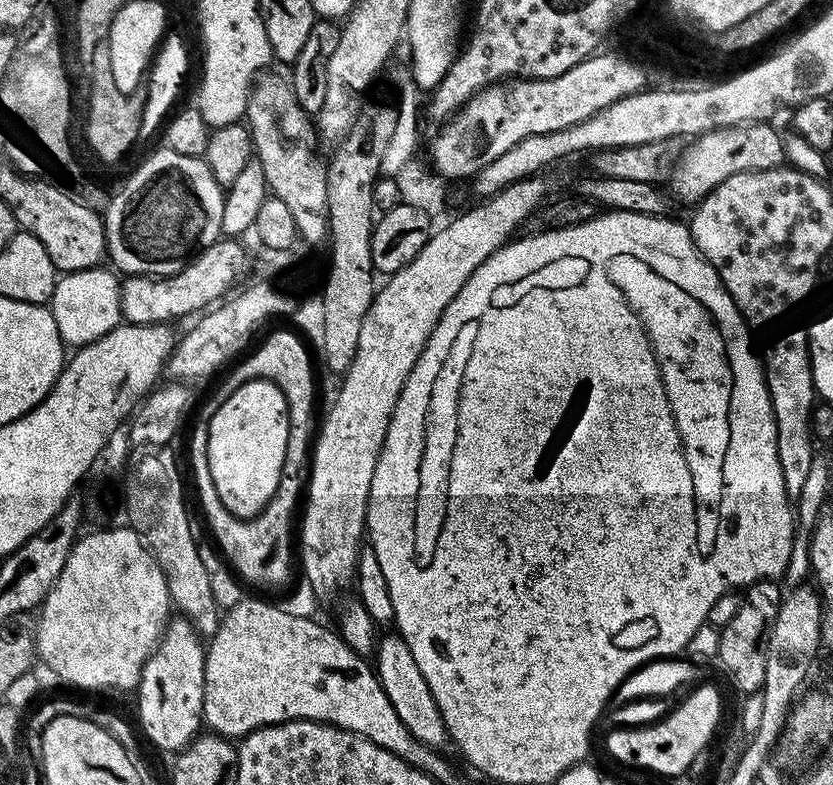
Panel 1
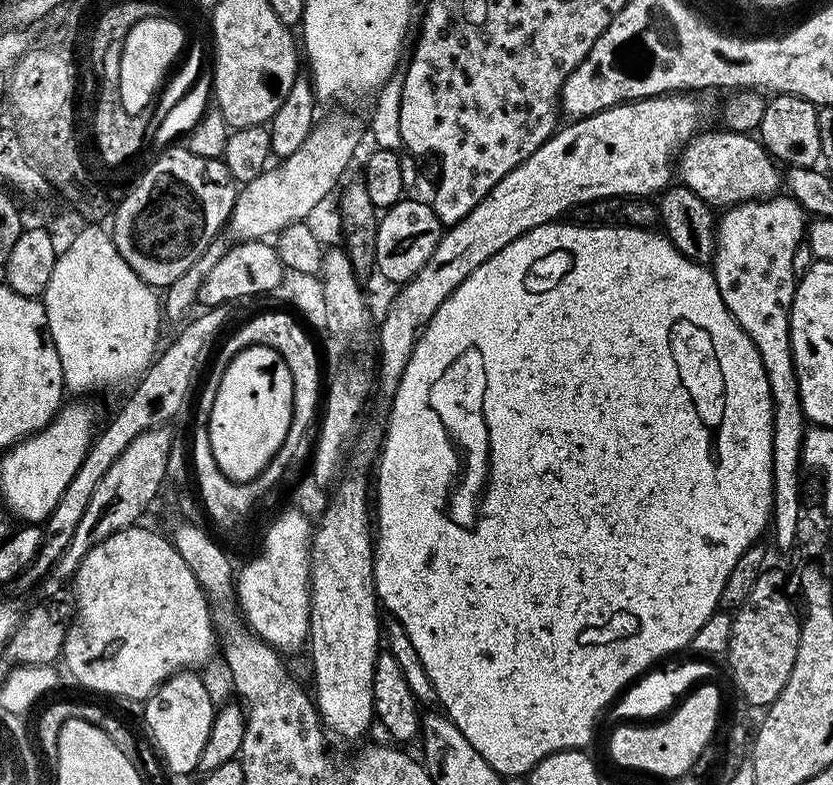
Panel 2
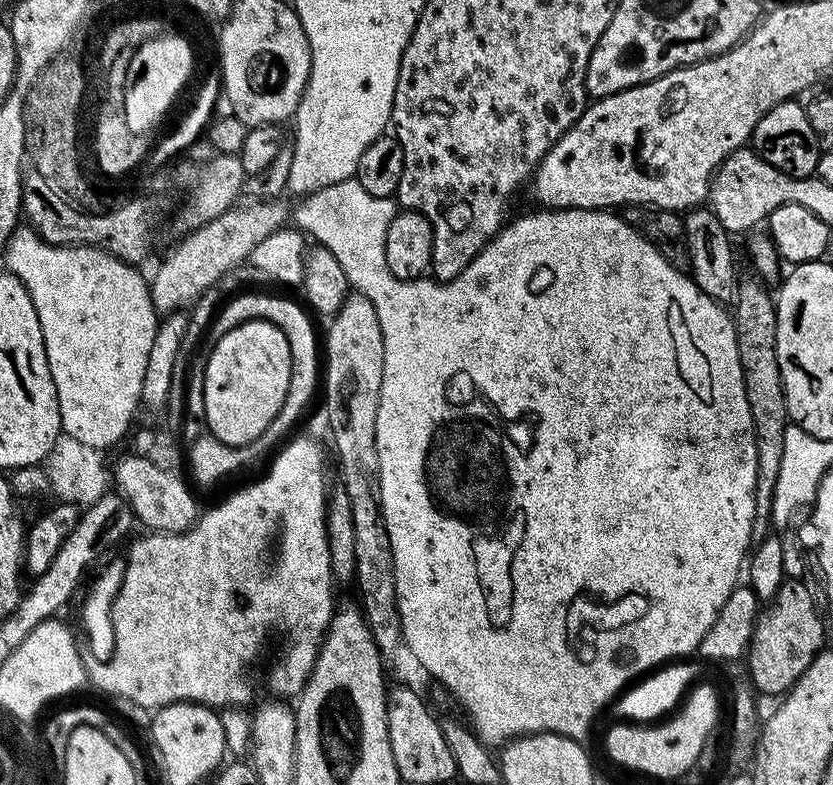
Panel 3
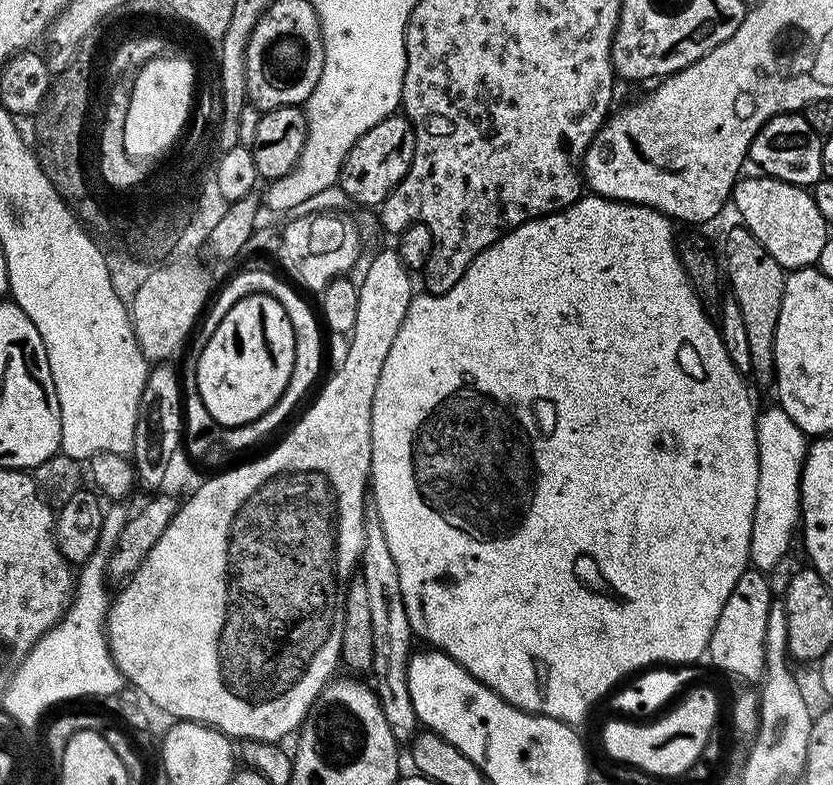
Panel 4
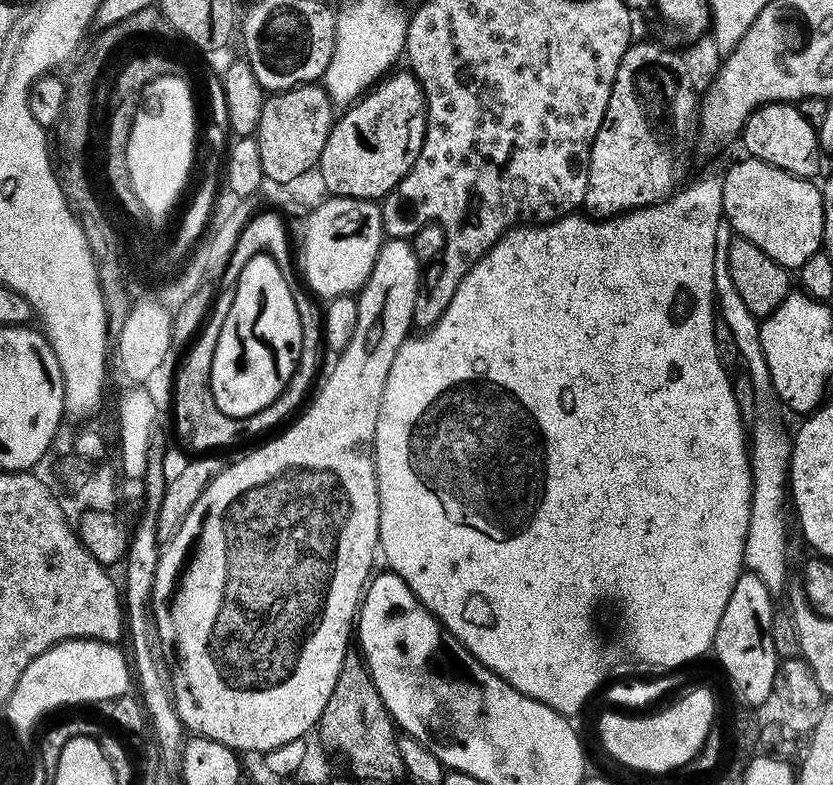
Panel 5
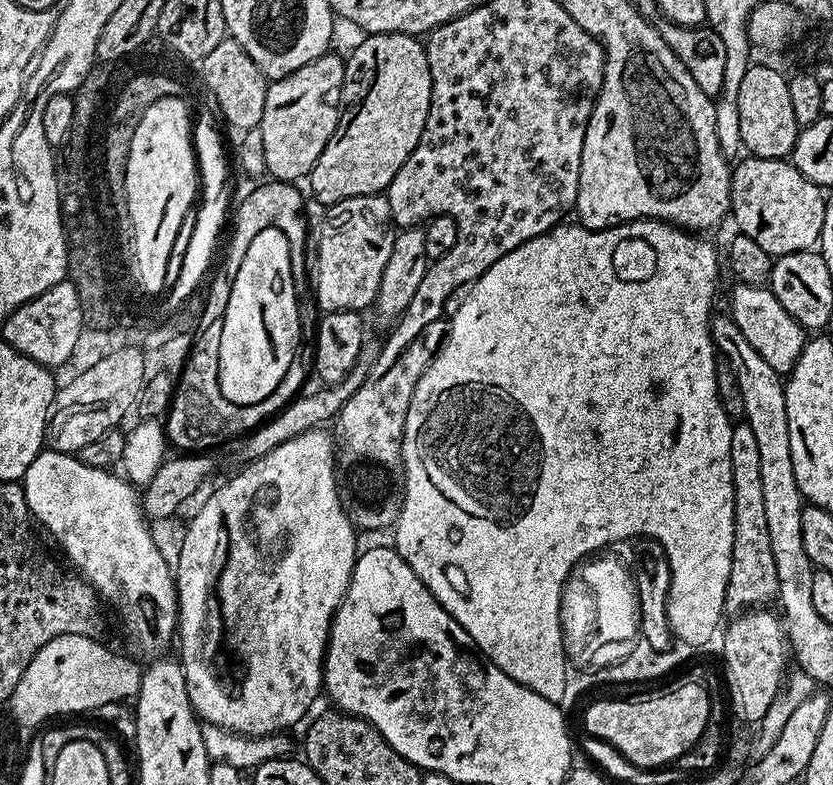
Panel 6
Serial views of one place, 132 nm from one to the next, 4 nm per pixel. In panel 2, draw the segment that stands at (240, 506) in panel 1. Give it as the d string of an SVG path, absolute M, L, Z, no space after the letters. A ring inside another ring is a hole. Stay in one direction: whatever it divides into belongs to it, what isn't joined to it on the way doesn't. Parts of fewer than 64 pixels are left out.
M255 344L242 349L225 366L222 378L218 382L218 394L214 394L212 409L206 414L210 459L218 462L218 470L222 470L222 474L232 480L247 482L257 479L282 446L290 430L292 413L292 375L284 359L265 344Z

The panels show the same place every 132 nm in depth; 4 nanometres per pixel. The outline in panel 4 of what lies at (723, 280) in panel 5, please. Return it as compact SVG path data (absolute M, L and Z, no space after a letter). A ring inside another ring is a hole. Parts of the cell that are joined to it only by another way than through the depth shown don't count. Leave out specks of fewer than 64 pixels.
M779 405L763 408L756 417L758 442L758 498L751 524L749 561L757 571L770 572L789 552L800 515L801 470L804 468L808 438Z

